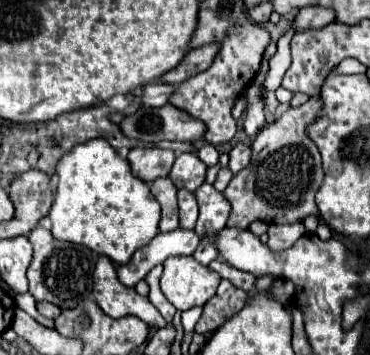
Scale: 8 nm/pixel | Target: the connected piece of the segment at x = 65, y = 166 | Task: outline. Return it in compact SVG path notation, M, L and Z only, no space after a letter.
M91 139L87 143L81 143L79 147L73 147L67 155L63 155L63 159L59 159L57 175L59 187L49 211L49 217L53 221L51 231L55 239L85 245L101 255L107 255L113 263L125 265L137 249L145 247L159 233L157 223L161 217L161 207L157 199L151 195L147 183L131 175L127 159L119 157L105 139Z

